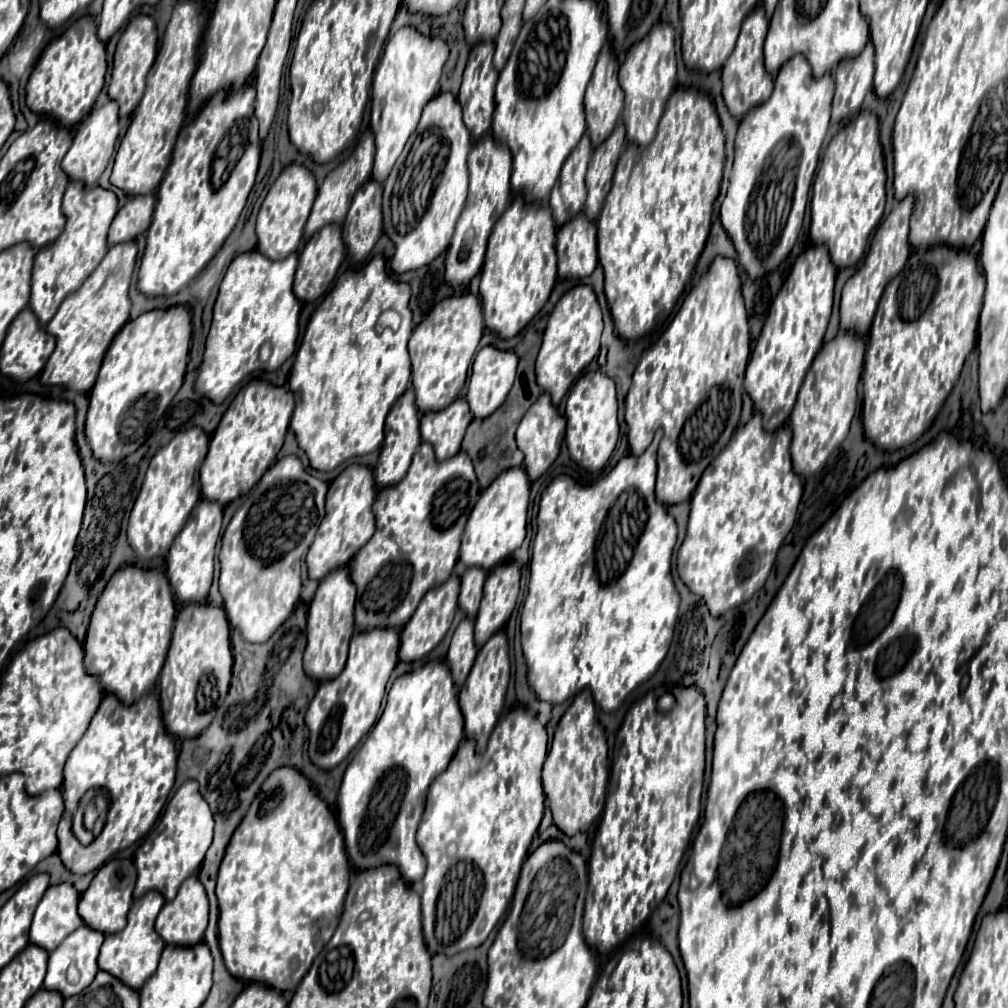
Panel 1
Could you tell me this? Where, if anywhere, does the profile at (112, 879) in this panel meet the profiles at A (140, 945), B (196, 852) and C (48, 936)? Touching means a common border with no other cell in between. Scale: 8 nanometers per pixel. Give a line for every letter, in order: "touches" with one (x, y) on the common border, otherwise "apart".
A: touches (126, 921)
B: touches (136, 877)
C: touches (77, 910)

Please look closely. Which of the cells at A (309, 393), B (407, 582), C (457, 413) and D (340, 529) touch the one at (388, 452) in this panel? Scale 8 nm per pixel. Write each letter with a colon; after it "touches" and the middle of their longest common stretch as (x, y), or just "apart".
A: touches (386, 417)
B: touches (407, 470)
C: touches (419, 428)
D: touches (374, 480)

